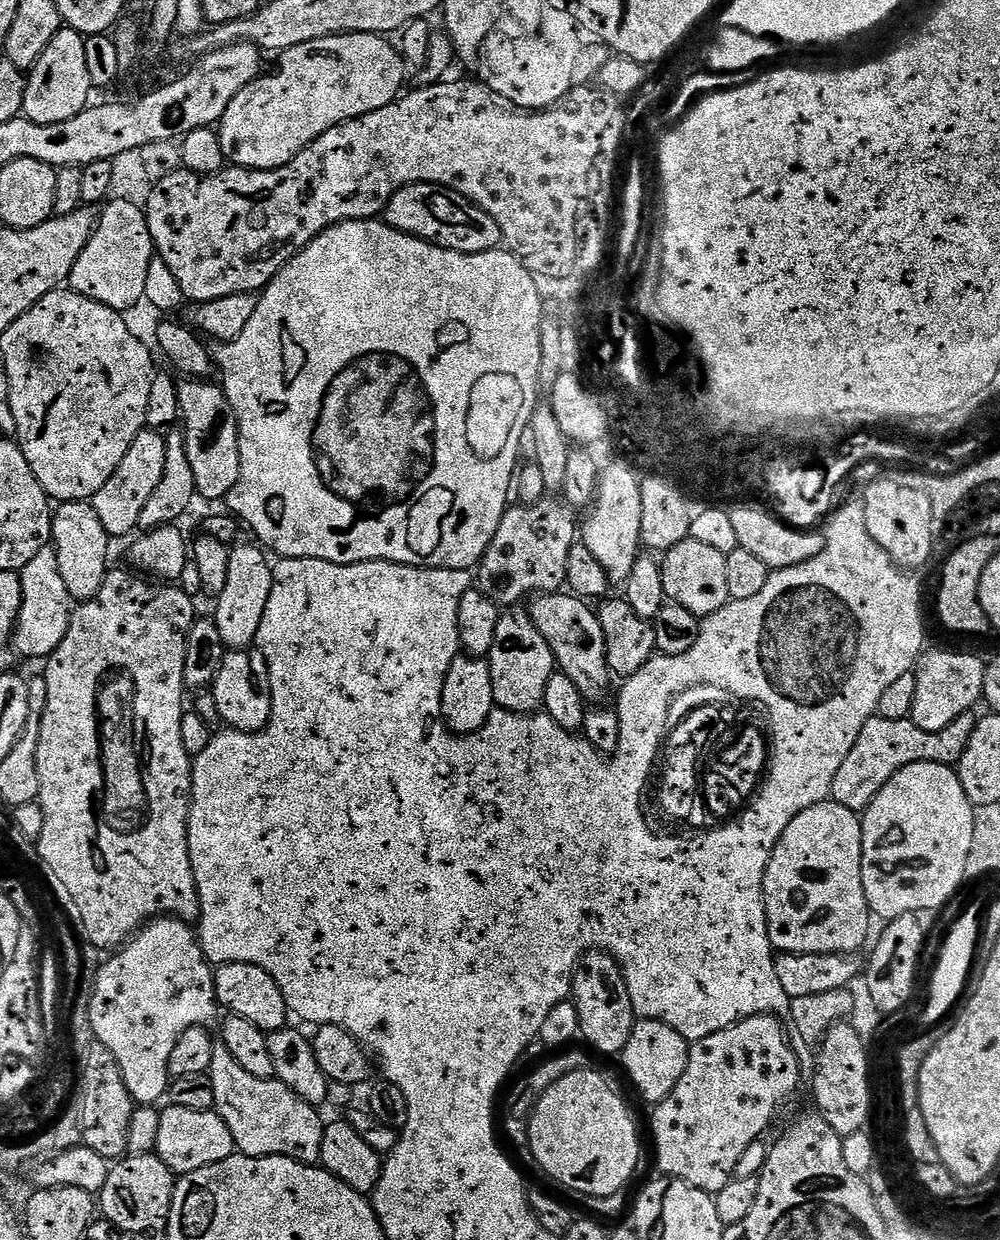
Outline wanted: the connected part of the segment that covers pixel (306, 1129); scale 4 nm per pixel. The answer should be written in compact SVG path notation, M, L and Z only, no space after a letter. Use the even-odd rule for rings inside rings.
M222 1046L214 1047L214 1062L212 1063L212 1085L216 1095L215 1111L230 1126L230 1134L234 1134L237 1149L245 1156L285 1156L291 1160L300 1160L303 1164L316 1164L322 1150L322 1134L325 1121L313 1105L307 1104L294 1090L287 1088L281 1080L263 1080L254 1078L254 1074L246 1074L238 1062L234 1062L234 1054Z

